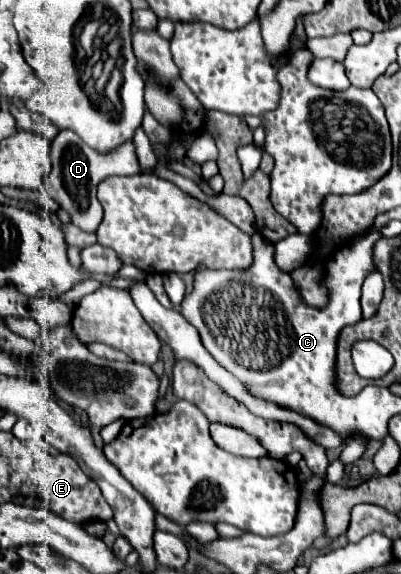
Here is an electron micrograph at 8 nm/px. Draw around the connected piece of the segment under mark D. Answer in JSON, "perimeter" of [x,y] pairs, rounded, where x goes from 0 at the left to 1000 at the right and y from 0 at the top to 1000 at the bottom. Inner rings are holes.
{"perimeter":[[[152,226],[142,233],[142,240],[127,251],[127,279],[132,279],[132,293],[127,293],[122,307],[112,310],[117,338],[177,376],[177,390],[187,390],[192,397],[202,397],[207,404],[222,404],[222,408],[242,404],[242,397],[257,383],[257,362],[237,341],[242,321],[252,314],[262,314],[267,307],[322,307],[322,303],[352,300],[332,244],[307,247],[292,261],[252,268],[252,265],[237,265],[232,258],[222,258],[177,226]]]}

